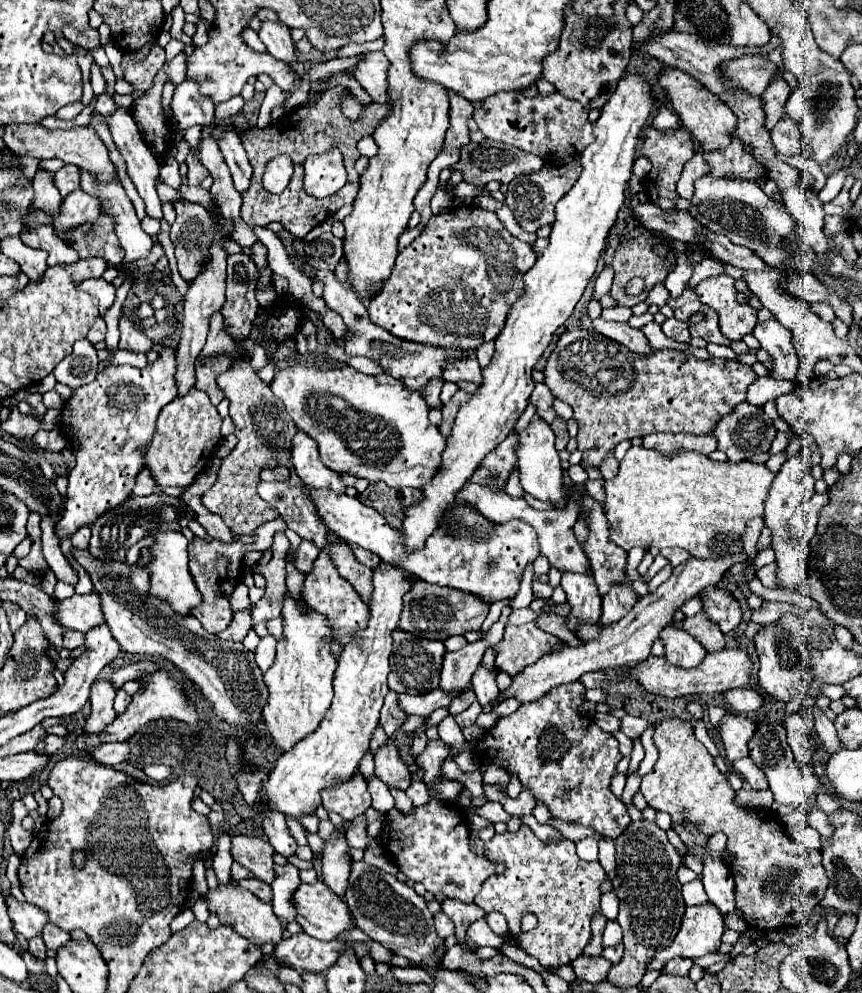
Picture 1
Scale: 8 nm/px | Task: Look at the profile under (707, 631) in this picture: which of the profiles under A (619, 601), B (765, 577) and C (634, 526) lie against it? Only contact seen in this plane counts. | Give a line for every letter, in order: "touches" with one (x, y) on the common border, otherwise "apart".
A: apart
B: apart
C: apart

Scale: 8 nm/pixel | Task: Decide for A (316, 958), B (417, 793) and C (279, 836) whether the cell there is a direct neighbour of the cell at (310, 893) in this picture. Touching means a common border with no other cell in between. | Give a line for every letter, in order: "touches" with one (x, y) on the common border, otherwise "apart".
A: touches (317, 938)
B: apart
C: apart

